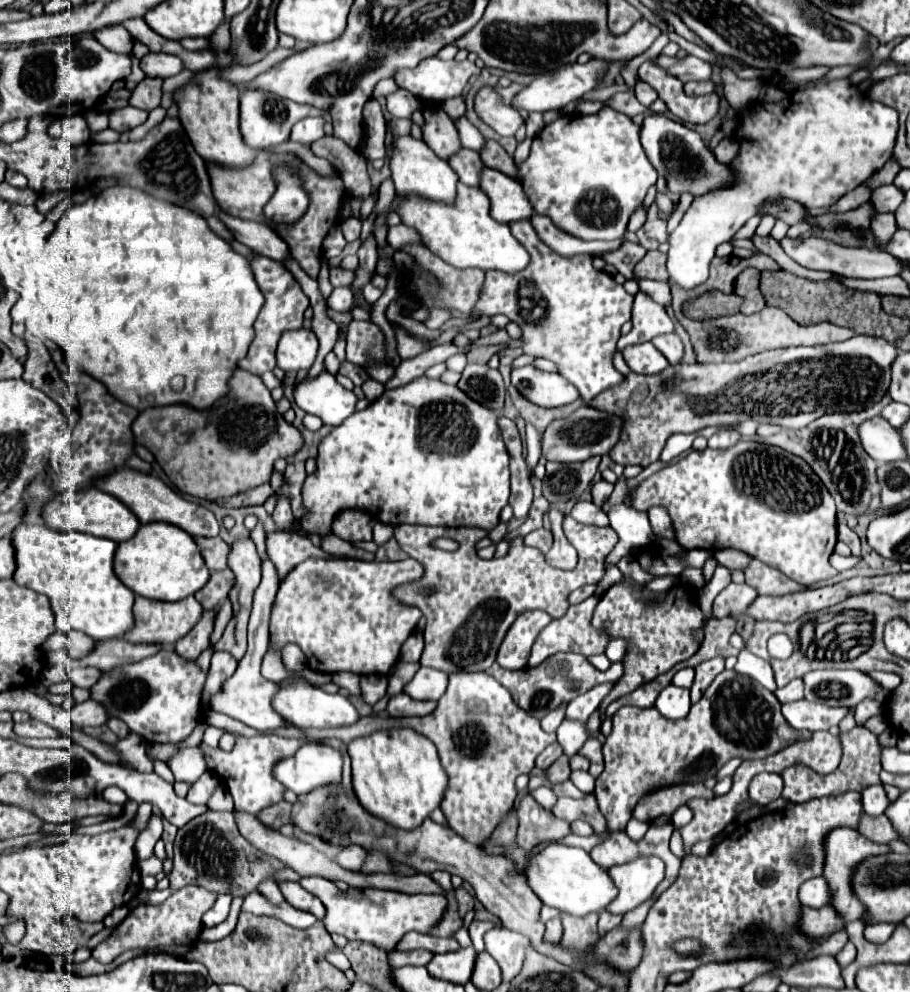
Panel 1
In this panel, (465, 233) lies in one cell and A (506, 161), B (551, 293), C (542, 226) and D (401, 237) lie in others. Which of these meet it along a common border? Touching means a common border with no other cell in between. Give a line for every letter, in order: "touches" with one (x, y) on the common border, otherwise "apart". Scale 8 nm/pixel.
A: apart
B: touches (524, 249)
C: apart
D: touches (414, 229)

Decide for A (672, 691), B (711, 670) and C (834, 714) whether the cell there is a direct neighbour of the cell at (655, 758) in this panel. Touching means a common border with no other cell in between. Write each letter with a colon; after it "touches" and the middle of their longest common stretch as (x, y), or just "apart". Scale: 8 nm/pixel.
A: touches (669, 717)
B: touches (708, 686)
C: touches (789, 723)

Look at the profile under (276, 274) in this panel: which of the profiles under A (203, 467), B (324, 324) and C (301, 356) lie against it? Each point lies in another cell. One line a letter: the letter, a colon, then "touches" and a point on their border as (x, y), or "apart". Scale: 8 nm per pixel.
A: touches (249, 371)
B: touches (298, 282)
C: touches (280, 338)

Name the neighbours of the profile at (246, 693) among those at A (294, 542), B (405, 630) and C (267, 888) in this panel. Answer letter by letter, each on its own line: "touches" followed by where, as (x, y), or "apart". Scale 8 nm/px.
A: touches (276, 570)
B: touches (271, 610)
C: apart

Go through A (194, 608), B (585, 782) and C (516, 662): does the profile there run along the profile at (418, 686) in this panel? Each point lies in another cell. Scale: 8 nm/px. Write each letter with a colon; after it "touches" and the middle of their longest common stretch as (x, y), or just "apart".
A: apart
B: apart
C: apart

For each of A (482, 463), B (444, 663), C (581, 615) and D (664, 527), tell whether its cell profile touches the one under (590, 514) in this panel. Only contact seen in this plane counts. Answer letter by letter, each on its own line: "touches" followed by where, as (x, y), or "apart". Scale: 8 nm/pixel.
A: apart
B: touches (588, 524)
C: apart
D: apart

